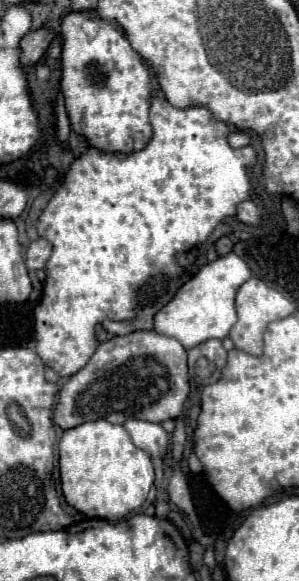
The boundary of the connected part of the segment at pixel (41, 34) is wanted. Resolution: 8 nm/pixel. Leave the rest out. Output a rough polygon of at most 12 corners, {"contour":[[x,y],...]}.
{"contour":[[36,29],[20,41],[20,67],[36,65],[54,33]]}

